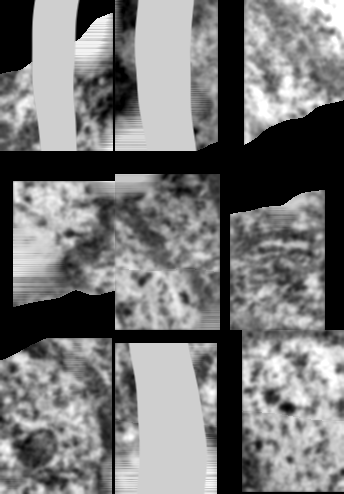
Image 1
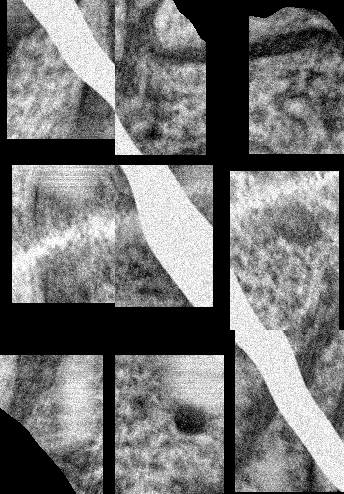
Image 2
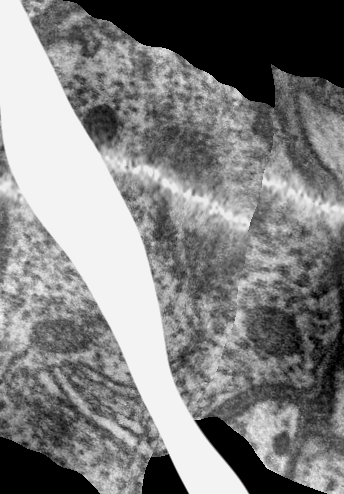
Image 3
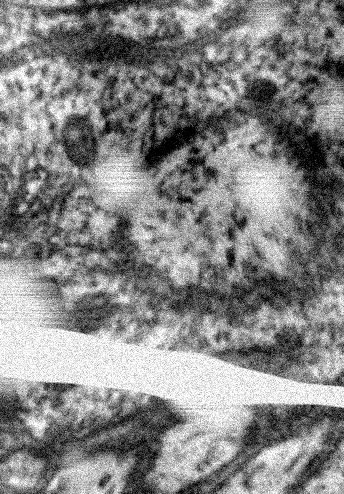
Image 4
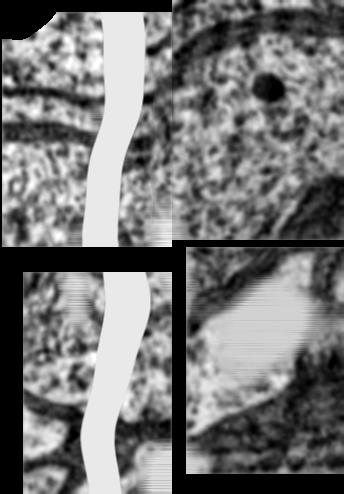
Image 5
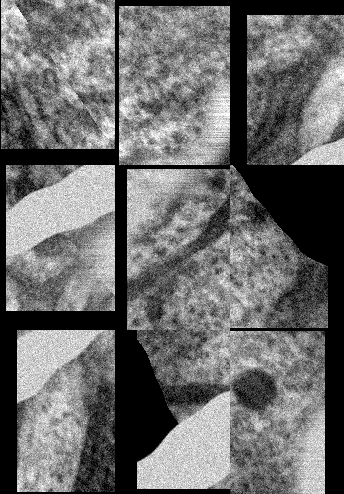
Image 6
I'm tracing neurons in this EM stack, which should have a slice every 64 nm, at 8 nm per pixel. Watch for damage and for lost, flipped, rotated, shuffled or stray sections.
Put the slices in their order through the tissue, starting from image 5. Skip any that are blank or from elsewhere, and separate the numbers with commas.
5, 2, 6, 3, 4, 1

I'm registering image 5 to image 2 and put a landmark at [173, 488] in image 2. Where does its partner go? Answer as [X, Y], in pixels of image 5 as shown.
[323, 50]

